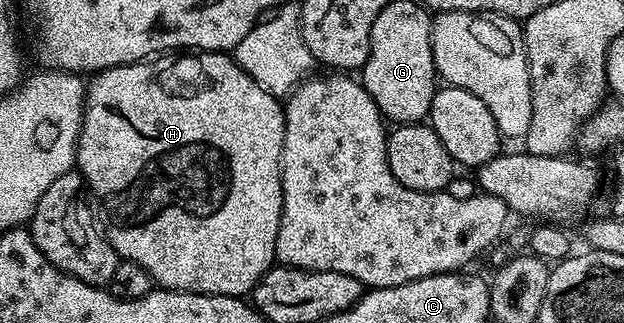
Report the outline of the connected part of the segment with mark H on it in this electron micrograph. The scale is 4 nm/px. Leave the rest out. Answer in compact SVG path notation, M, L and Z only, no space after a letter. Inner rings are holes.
M203 51L201 53L182 53L177 57L154 57L149 61L140 63L129 63L123 67L110 67L107 71L97 72L93 76L94 80L89 80L86 88L86 106L82 108L82 132L78 134L78 154L76 156L76 167L80 172L85 186L90 187L92 194L98 198L98 207L96 211L97 218L100 220L100 230L105 235L106 240L116 249L119 260L127 259L136 261L140 269L148 269L148 273L153 277L155 284L159 288L168 291L187 291L197 295L237 295L246 297L253 292L255 285L261 281L263 275L275 266L276 263L276 237L280 229L282 220L282 146L284 145L284 129L286 128L286 112L279 96L268 93L240 65L235 61L233 54L220 51Z

